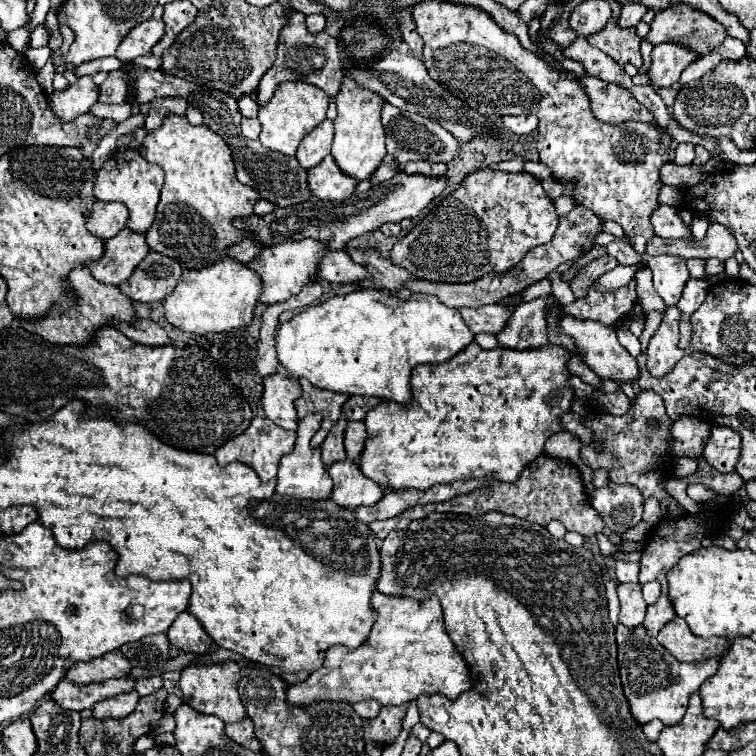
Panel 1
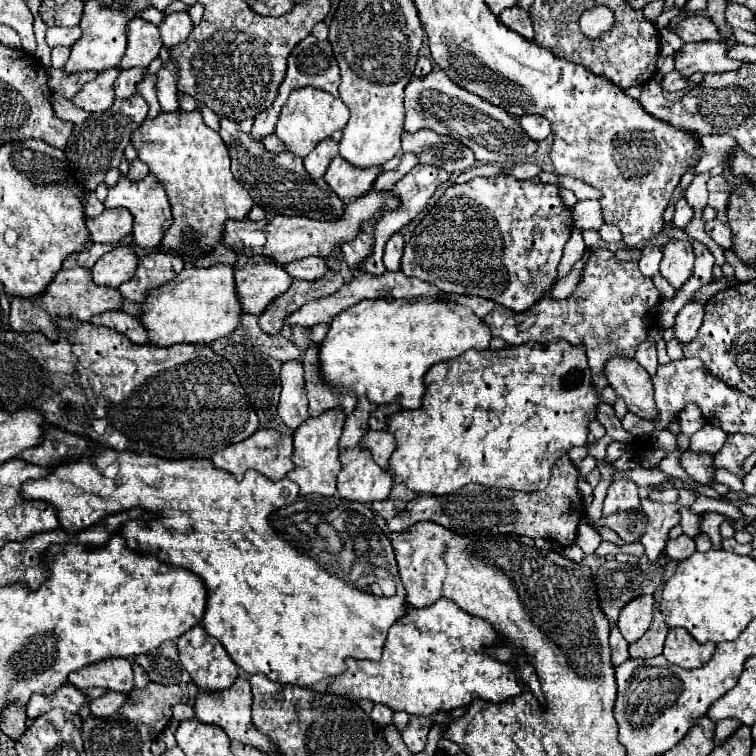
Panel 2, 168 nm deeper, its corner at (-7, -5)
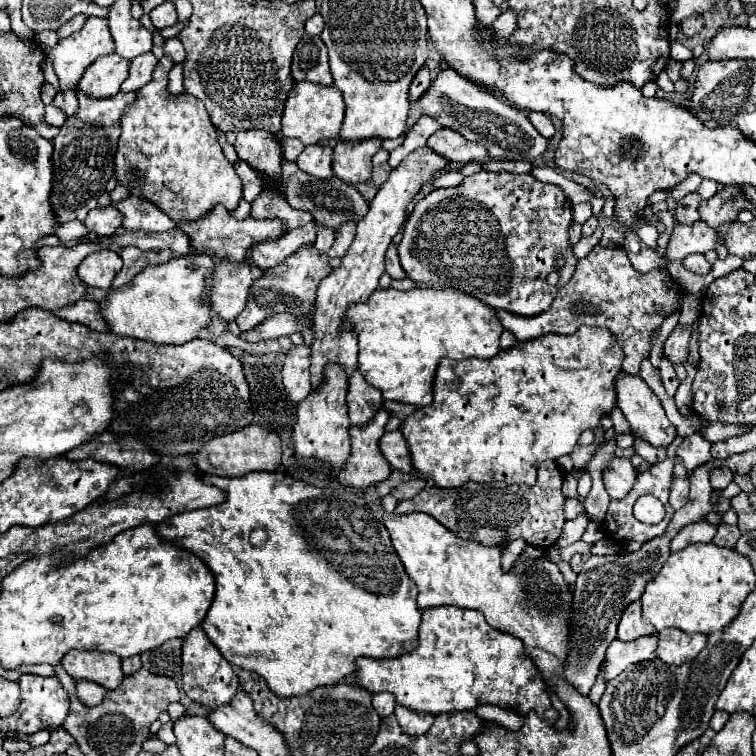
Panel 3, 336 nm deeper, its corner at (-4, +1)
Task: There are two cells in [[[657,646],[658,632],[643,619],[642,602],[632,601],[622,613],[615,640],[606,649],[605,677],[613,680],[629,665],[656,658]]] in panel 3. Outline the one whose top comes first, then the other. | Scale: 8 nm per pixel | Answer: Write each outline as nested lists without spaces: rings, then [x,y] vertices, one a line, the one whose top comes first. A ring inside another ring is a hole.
[[[640,600],[632,601],[632,604],[626,607],[625,612],[618,624],[616,638],[623,642],[637,640],[650,633],[656,632],[653,626],[650,626],[642,617],[642,602]]]
[[[658,632],[637,637],[637,640],[629,642],[615,638],[606,649],[605,677],[613,680],[629,665],[656,658],[657,646]]]

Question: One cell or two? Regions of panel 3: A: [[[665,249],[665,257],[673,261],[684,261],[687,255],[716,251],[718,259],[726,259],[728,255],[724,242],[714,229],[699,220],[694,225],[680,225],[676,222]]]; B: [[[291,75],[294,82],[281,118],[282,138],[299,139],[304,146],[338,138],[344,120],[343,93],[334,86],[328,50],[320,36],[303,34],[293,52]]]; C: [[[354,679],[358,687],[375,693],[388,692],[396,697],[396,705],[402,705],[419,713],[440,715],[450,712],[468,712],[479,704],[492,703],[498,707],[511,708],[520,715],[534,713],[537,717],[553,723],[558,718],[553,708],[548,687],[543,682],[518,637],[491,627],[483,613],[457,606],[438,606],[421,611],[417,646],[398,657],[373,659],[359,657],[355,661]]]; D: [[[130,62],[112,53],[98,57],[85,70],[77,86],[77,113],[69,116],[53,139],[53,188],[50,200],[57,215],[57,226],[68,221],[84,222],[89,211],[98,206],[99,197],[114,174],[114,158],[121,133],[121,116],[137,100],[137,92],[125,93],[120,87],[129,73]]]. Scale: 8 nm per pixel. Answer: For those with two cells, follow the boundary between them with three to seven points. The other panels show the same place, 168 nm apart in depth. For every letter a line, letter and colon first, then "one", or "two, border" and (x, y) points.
A: one
B: two, border (294, 84), (299, 81), (310, 81), (316, 84), (333, 86)
C: one
D: two, border (78, 90), (93, 99), (109, 98), (120, 90)

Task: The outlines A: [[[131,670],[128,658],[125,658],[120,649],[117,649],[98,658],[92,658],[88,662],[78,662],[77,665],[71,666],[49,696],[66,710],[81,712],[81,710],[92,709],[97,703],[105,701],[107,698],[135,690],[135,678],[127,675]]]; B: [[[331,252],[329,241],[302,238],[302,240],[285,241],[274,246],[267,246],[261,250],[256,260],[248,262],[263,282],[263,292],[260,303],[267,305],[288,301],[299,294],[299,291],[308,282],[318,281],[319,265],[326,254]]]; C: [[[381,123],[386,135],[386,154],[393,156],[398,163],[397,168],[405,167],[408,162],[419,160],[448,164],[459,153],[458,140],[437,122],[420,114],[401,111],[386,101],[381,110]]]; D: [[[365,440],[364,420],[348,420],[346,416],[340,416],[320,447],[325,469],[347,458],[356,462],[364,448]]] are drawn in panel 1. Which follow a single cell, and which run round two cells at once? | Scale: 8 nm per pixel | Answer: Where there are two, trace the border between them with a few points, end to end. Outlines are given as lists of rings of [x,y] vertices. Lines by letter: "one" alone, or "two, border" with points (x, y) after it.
A: two, border (127, 675), (88, 684), (78, 684), (63, 677)
B: one
C: one
D: two, border (347, 419), (343, 430), (343, 446), (347, 457)

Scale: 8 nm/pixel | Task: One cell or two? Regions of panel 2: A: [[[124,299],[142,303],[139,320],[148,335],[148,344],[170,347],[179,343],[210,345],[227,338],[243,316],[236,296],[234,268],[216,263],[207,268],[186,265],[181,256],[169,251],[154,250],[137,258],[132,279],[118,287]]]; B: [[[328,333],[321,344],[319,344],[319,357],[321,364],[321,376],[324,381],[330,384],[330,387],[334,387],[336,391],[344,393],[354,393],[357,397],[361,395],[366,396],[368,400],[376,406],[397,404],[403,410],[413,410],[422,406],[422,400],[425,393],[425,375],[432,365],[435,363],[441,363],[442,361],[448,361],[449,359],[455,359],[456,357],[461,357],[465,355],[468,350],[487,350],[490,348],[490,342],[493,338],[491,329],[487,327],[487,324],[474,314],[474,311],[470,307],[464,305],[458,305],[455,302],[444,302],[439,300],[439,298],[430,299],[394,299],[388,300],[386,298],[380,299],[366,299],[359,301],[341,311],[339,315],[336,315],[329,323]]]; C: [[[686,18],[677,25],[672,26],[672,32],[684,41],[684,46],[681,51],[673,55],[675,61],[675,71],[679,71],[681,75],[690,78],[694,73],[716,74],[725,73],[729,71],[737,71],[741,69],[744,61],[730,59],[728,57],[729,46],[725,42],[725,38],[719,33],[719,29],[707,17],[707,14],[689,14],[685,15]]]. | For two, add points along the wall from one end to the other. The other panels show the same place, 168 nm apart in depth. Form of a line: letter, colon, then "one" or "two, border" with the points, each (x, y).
A: two, border (186, 265), (168, 282), (161, 286), (152, 287), (145, 294), (143, 303)
B: one
C: two, border (724, 42), (712, 39), (691, 41), (685, 44)

